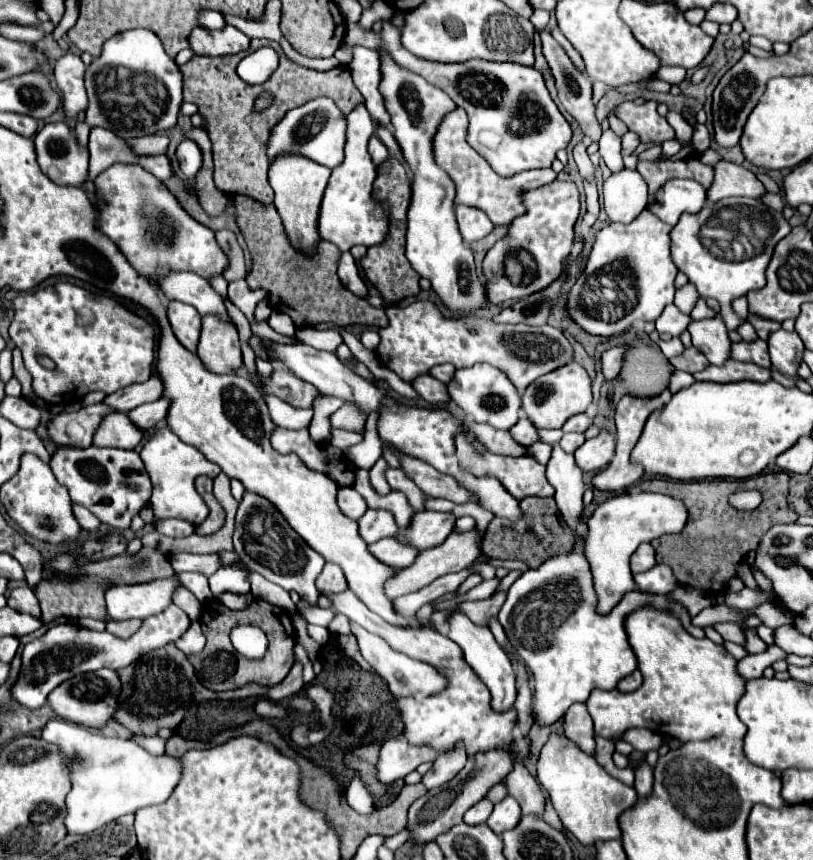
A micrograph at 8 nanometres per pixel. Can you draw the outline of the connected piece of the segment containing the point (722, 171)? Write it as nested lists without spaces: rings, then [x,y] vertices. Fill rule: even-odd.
[[[722,160],[714,166],[714,172],[716,172],[714,184],[708,190],[710,202],[716,202],[728,196],[748,196],[748,198],[760,200],[766,194],[766,188],[762,186],[762,182],[754,176],[752,170],[744,166]]]

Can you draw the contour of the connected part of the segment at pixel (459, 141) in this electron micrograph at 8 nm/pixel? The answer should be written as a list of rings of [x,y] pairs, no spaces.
[[[458,108],[452,114],[448,114],[448,118],[444,118],[444,122],[440,124],[440,130],[436,132],[436,138],[434,138],[436,162],[454,178],[456,204],[476,206],[476,208],[484,210],[496,226],[508,226],[518,214],[524,214],[524,210],[526,210],[522,204],[522,194],[532,188],[550,184],[552,180],[556,180],[556,174],[552,168],[544,168],[544,170],[528,170],[528,172],[520,172],[516,176],[504,178],[504,176],[496,174],[490,168],[490,164],[474,148],[470,148],[470,144],[466,142],[466,130],[468,130],[468,118],[466,118],[464,110]]]

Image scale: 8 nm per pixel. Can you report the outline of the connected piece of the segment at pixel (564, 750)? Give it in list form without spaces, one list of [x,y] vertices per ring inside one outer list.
[[[550,732],[538,758],[538,782],[546,788],[564,828],[582,844],[620,838],[618,818],[638,800],[636,790],[612,778],[592,756],[584,754],[562,732]]]

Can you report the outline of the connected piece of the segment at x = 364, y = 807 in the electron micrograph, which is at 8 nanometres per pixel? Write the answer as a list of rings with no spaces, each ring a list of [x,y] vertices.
[[[358,776],[352,778],[346,796],[348,796],[348,804],[350,804],[356,812],[360,812],[360,814],[372,814],[372,812],[376,810],[374,800],[372,800],[372,794],[368,792],[368,788],[364,786],[364,782],[362,782]]]

